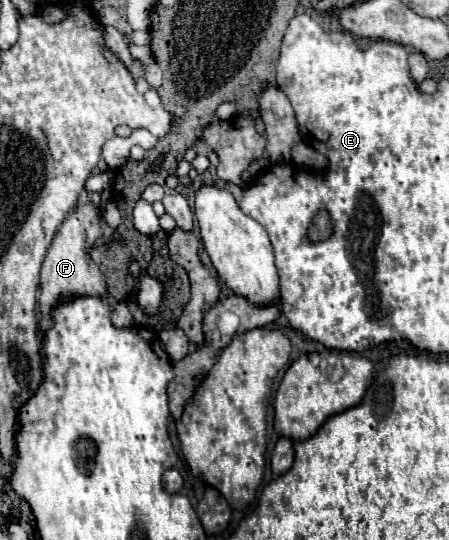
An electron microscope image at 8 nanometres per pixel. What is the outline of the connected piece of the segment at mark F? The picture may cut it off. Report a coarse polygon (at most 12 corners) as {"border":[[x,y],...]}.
{"border":[[97,204],[71,212],[41,268],[41,330],[69,296],[107,292],[91,260],[103,236]]}

